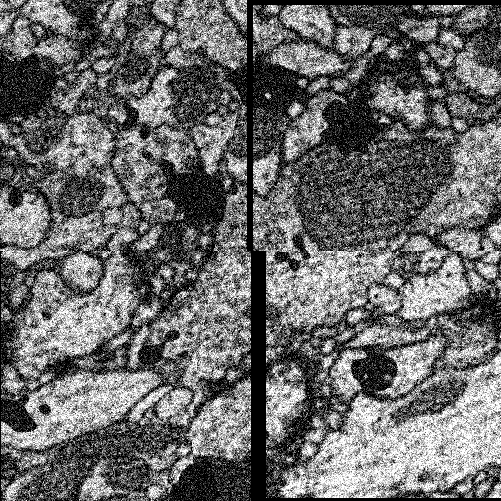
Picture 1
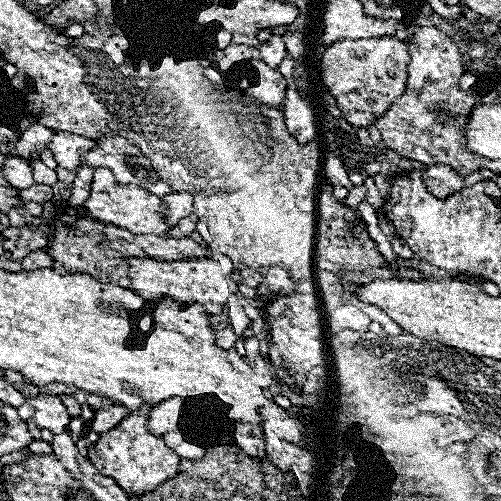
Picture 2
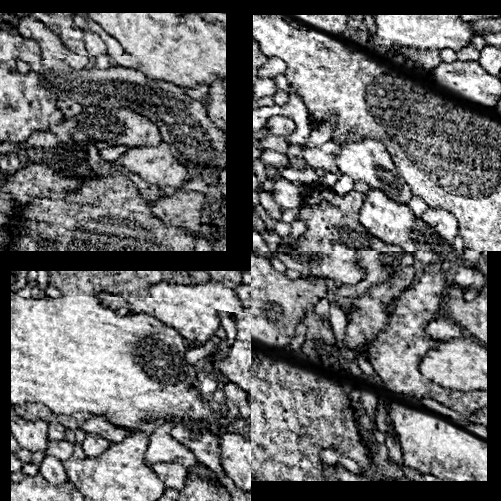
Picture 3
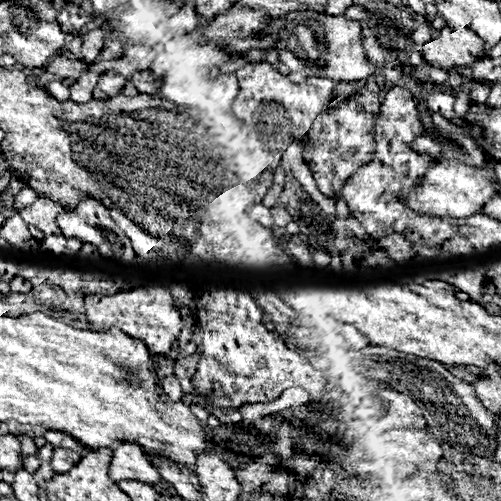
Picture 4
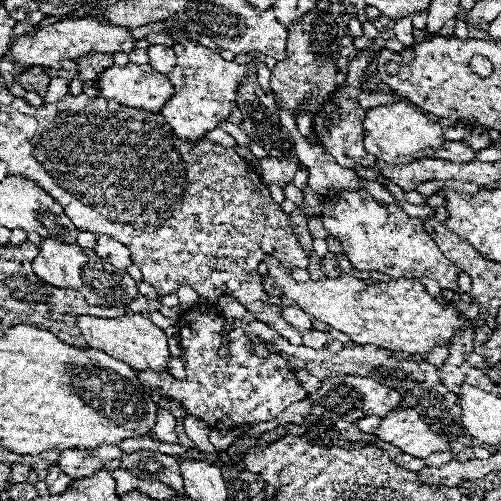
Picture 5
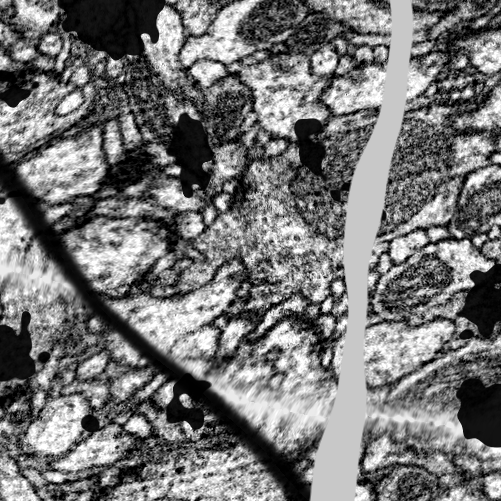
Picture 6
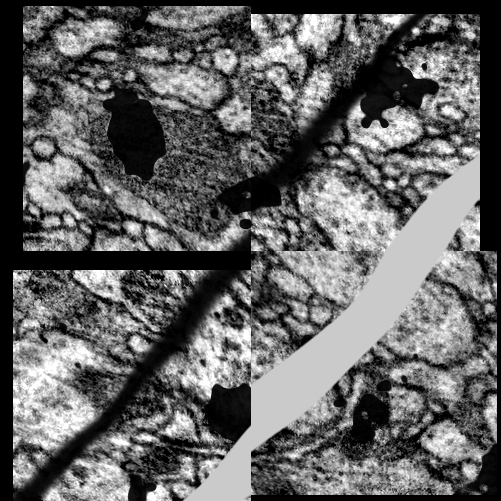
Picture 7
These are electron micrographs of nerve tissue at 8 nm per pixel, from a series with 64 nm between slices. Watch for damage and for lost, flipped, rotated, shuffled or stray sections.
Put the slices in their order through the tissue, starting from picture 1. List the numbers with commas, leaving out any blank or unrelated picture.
1, 2, 4, 3, 5, 7, 6

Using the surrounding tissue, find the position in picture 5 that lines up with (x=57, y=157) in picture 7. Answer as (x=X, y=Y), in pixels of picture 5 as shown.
(x=11, y=172)

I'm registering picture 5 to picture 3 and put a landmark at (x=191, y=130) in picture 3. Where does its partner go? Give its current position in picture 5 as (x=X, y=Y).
(x=434, y=401)

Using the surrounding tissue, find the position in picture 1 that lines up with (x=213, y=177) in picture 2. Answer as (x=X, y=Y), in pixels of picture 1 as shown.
(x=346, y=240)

